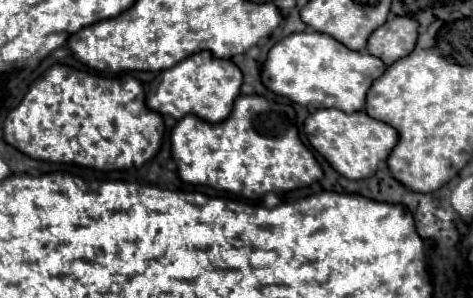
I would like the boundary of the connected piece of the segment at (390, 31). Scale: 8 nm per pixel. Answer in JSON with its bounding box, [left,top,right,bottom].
[368,16,418,66]

